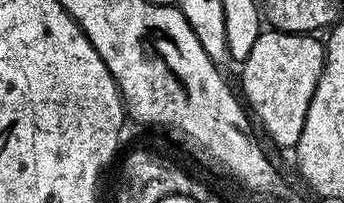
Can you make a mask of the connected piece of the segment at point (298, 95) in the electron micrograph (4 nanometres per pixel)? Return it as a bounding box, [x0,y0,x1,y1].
[239,31,325,149]

